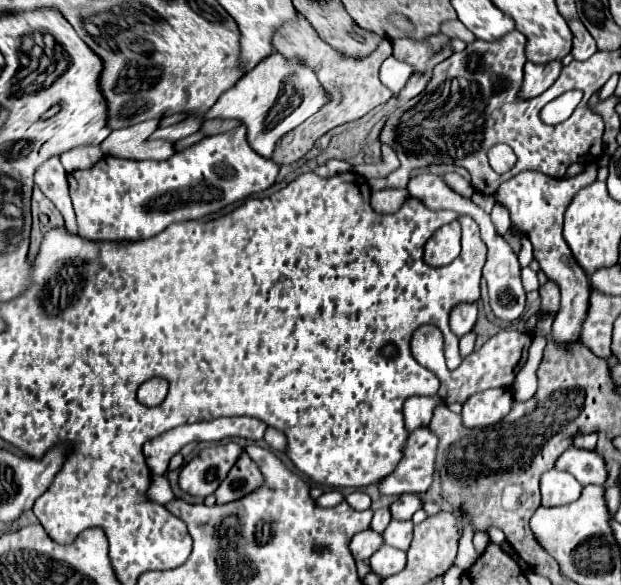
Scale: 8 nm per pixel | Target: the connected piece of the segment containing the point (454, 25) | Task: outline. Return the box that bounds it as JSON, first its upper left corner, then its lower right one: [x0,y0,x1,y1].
[441,20,475,42]

